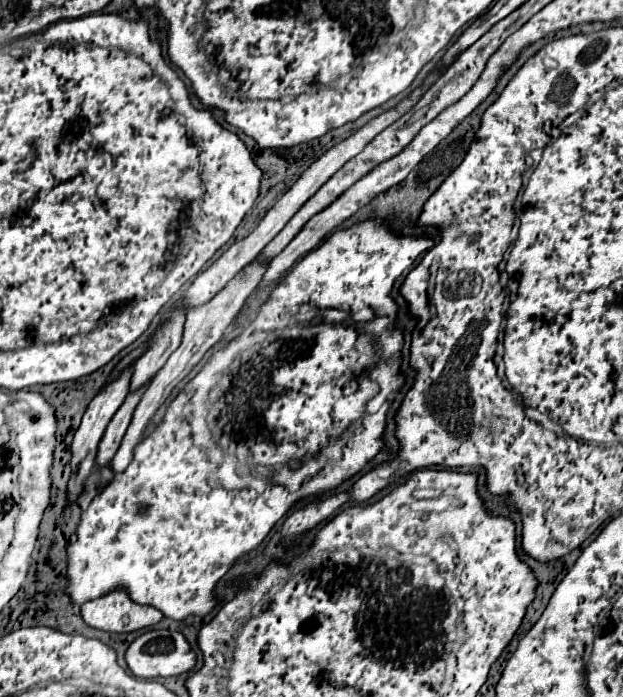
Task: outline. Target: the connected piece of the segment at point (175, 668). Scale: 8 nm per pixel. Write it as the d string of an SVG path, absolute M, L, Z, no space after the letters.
M149 629L141 635L137 635L127 651L125 651L125 663L131 669L133 675L153 679L153 677L171 677L171 675L181 675L193 669L195 665L195 653L191 651L187 639L179 631L171 629Z

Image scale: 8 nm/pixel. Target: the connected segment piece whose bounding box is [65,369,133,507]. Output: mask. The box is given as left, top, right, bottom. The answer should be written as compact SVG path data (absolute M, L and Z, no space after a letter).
M127 369L121 373L121 377L109 385L105 385L101 389L101 393L89 403L85 415L83 415L83 421L79 425L79 429L75 431L75 437L73 437L73 443L71 443L71 467L73 467L73 477L69 479L67 483L67 505L73 505L77 503L77 499L83 495L83 489L85 489L85 481L95 465L95 455L97 455L97 445L99 445L99 439L101 435L105 433L105 427L107 423L111 421L111 417L115 415L115 411L121 407L121 403L125 401L127 393L129 393L129 373L133 373L133 369Z

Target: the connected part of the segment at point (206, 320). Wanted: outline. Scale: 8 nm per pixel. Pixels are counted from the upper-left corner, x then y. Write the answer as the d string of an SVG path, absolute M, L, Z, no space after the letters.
M261 267L261 271L253 271L253 275L249 275L249 279L233 279L231 283L225 285L225 289L221 289L209 303L201 305L201 307L193 307L193 311L187 313L187 321L185 321L185 331L183 331L183 341L179 345L179 349L171 355L171 359L163 365L163 369L155 375L153 383L147 387L147 391L143 393L139 405L133 411L133 419L131 425L123 437L123 443L119 447L119 451L115 453L113 461L111 461L111 469L113 473L121 473L125 471L125 467L131 463L133 459L133 449L137 443L141 443L143 439L143 431L147 427L147 423L151 421L151 417L155 415L155 411L167 401L167 397L171 395L171 391L191 373L191 369L203 359L203 355L221 339L225 327L231 323L231 319L235 317L235 313L243 307L245 299L251 295L251 291L257 287L257 283L261 281L261 275L265 273L265 267Z

